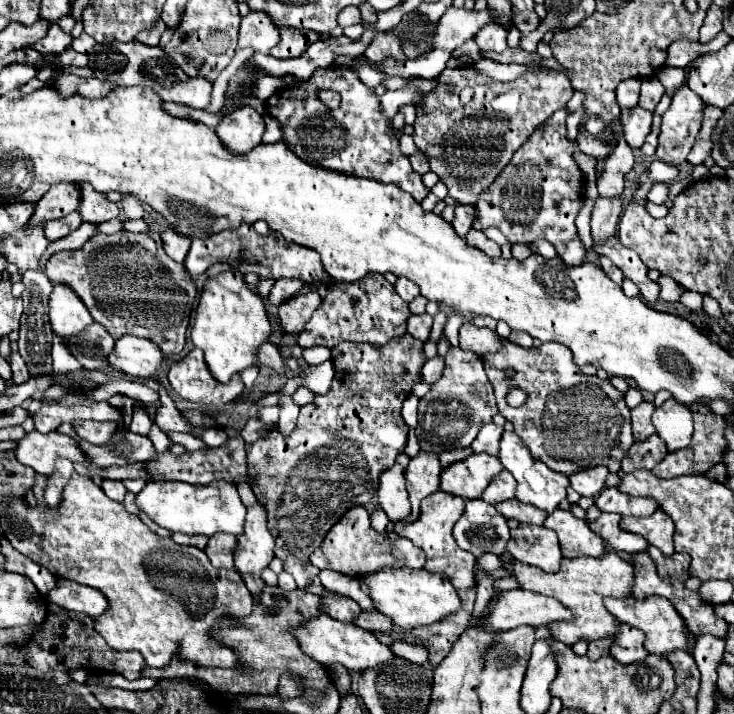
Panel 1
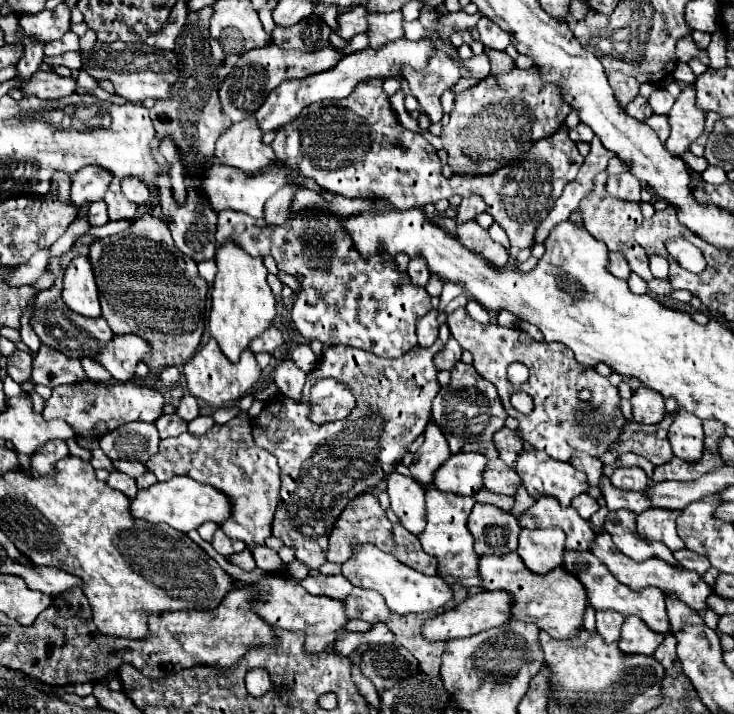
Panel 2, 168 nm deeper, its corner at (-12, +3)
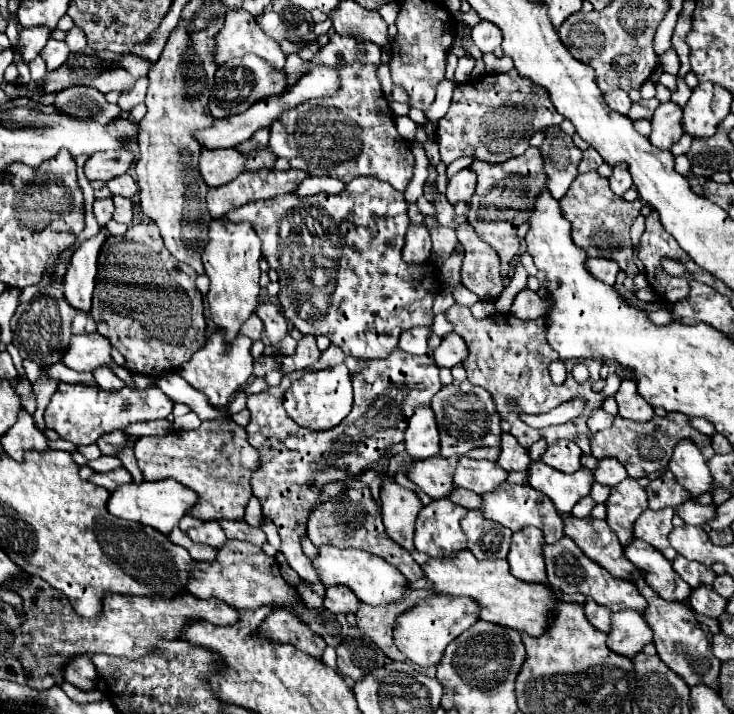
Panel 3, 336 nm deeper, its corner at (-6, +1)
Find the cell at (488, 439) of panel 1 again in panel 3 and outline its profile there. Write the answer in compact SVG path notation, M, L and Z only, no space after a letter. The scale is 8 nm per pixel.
M502 433L502 443L500 443L500 447L502 447L502 453L500 453L500 457L498 457L498 465L500 465L502 469L506 469L508 473L510 473L510 471L524 471L524 469L532 463L530 455L528 455L528 459L526 459L526 451L528 451L528 449L524 449L524 447L514 439L514 435Z

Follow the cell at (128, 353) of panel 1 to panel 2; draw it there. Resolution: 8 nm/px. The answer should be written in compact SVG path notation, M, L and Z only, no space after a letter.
M114 335L114 339L96 355L96 361L110 371L116 381L132 381L136 363L150 353L150 343L138 335Z

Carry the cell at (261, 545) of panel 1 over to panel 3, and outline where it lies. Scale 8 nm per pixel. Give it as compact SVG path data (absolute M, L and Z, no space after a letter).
M212 419L204 421L194 431L170 431L168 435L138 437L134 445L134 455L142 471L144 481L176 479L198 495L198 503L188 511L188 515L202 521L208 519L230 519L238 521L244 517L244 507L252 497L250 475L258 469L258 451L250 447L244 427L236 425L232 419Z

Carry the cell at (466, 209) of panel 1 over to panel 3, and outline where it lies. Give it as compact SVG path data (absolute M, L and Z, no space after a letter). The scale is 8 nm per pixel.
M466 167L466 169L458 171L454 177L450 177L446 197L452 205L456 201L470 201L470 197L474 195L474 187L476 187L476 175L474 175L474 171L470 171Z

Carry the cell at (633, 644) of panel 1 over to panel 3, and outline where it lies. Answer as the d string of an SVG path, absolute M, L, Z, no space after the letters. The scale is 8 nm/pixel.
M638 611L612 613L608 647L624 657L634 657L646 643L652 641L652 631Z

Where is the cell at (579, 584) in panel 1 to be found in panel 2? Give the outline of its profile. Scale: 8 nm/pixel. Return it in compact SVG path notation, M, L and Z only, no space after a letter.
M506 553L502 557L480 557L480 577L484 589L504 589L514 595L512 615L526 623L536 623L542 631L556 639L576 637L584 627L584 613L588 609L588 593L576 575L570 575L564 567L554 569L548 575L532 573L518 553Z

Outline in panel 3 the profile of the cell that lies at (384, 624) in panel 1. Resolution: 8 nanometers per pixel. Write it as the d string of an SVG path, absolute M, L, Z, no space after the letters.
M328 587L324 593L324 607L332 613L356 613L358 603L348 587Z

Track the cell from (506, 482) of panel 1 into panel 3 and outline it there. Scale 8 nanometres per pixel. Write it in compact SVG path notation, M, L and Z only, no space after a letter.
M460 455L458 467L454 471L454 485L482 495L494 491L502 481L506 481L506 477L508 473L492 461L476 461Z

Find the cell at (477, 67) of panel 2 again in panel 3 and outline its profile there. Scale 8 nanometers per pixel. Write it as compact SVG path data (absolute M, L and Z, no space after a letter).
M442 81L438 85L438 93L436 93L436 103L424 113L428 121L438 121L446 111L448 111L448 105L450 105L450 99L452 99L452 91L454 91L456 83L450 83L450 81Z

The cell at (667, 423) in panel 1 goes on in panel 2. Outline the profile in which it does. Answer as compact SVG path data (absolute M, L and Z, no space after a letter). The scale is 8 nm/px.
M676 409L676 413L672 413L672 419L674 421L668 431L668 441L674 455L686 461L698 461L704 447L702 421L698 417L692 417L692 413L686 409Z

